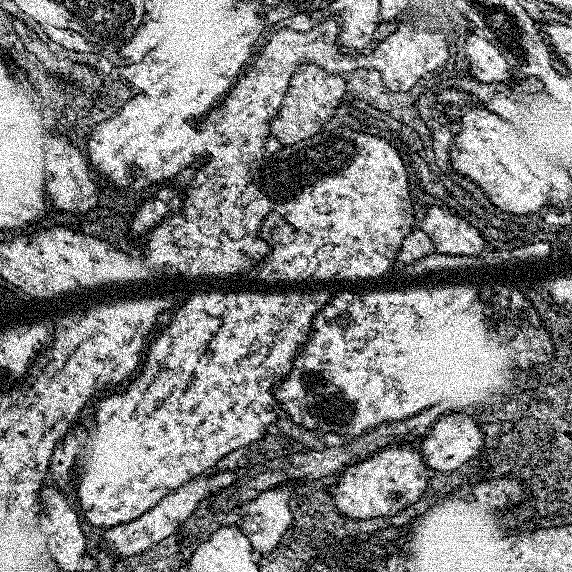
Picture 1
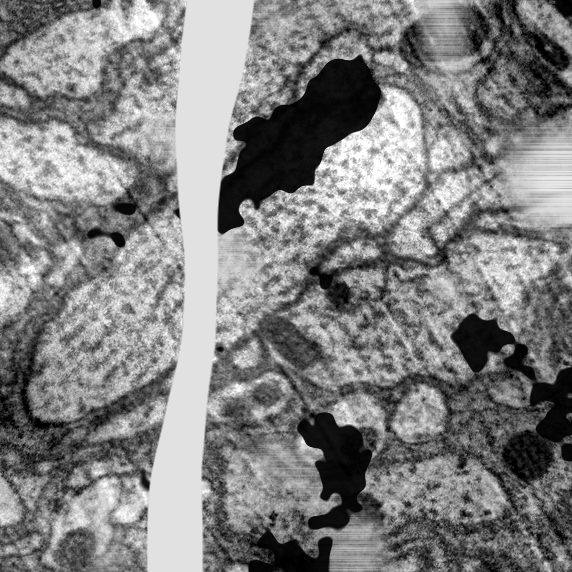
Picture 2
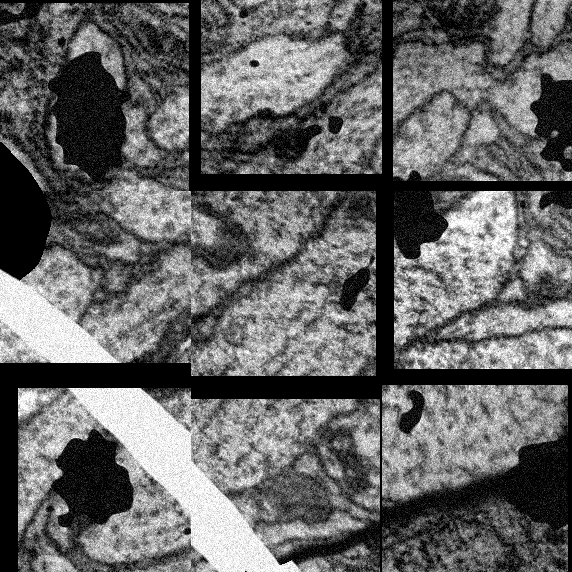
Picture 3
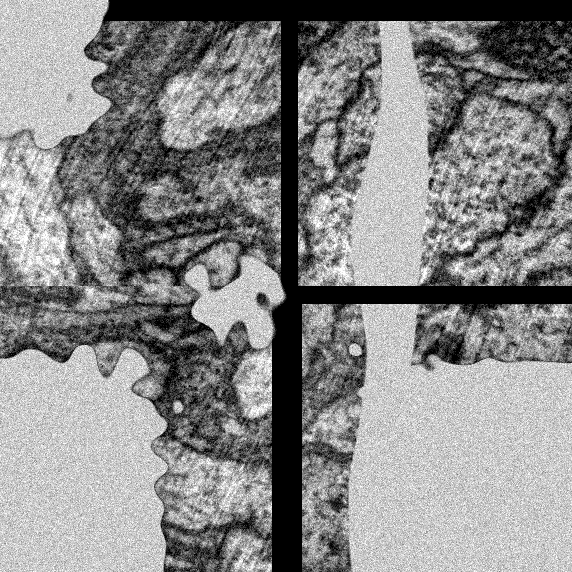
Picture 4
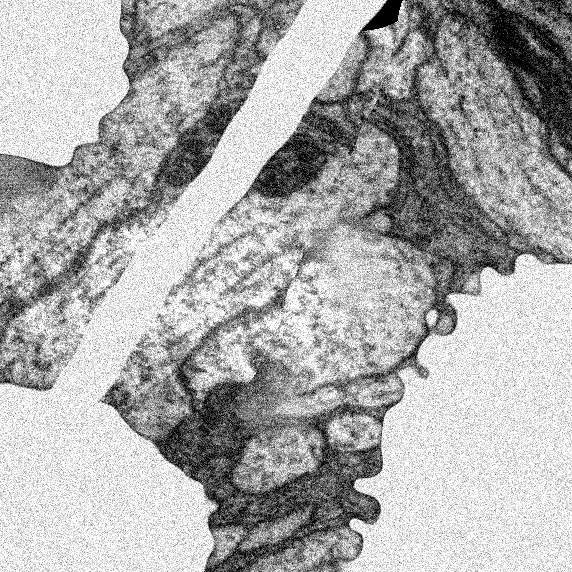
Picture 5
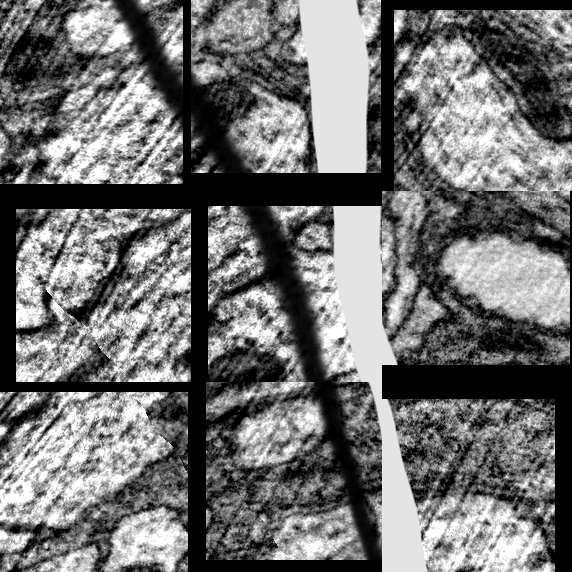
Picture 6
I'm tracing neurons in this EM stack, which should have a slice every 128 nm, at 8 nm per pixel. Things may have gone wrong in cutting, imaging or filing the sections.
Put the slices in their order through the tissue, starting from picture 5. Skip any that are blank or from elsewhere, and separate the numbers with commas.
5, 6, 1, 3, 2, 4

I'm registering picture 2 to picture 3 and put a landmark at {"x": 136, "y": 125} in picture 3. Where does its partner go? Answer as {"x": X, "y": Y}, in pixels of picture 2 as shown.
{"x": 3, "y": 58}

